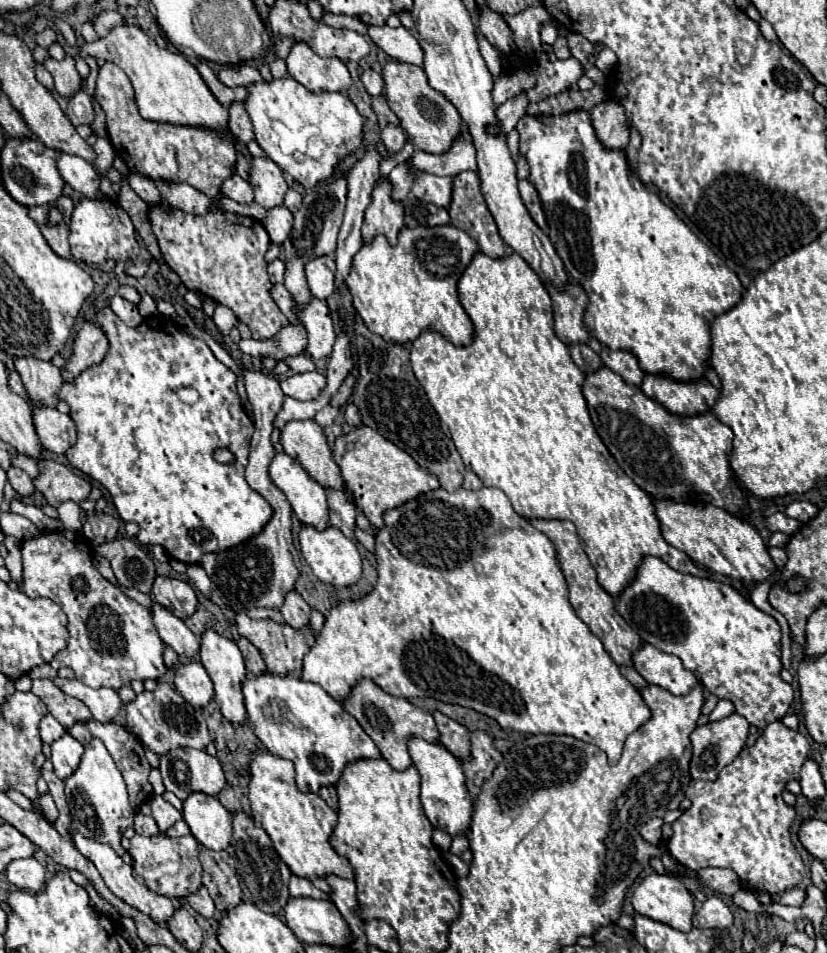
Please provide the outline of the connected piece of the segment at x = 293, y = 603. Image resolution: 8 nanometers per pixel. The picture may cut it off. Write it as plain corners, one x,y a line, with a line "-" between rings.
290,591
284,599
284,605
280,607
280,613
284,615
286,623
294,629
304,629
308,619
310,619
310,605
296,593
296,591

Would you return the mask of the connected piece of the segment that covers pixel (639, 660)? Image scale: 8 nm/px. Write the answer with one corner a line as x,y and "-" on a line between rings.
648,643
634,653
634,667
650,685
658,685
674,695
686,695
698,685
696,673
684,669
678,657
662,653

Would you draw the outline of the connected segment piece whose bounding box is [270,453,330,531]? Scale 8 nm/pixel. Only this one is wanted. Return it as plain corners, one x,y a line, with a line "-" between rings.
276,453
270,463
270,479
288,497
292,511
300,523
310,525
318,531
324,531
328,527
330,511
326,491
304,471
296,459
288,457
286,453

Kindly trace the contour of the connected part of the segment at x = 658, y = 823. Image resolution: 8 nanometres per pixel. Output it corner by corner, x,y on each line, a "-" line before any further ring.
650,819
642,829
640,829
640,835
642,835
642,839
646,841
646,843
652,843
652,845
656,845
660,839
662,839
662,831
660,831
660,827
662,827
662,819

